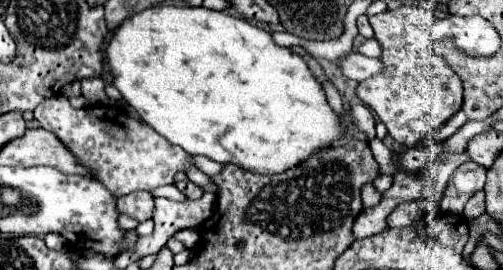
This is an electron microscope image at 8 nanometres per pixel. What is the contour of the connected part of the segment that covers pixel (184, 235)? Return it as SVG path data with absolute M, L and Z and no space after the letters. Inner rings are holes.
M184 229L173 235L172 238L175 238L186 246L187 249L191 250L196 246L198 241L200 241L200 235L197 231L193 229Z

